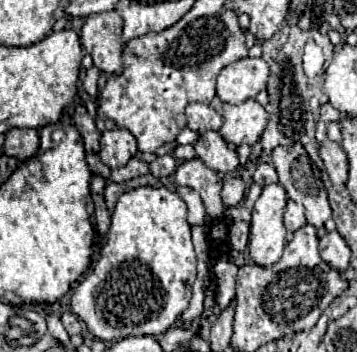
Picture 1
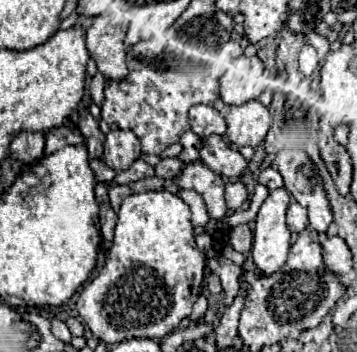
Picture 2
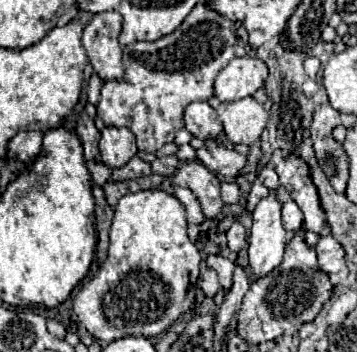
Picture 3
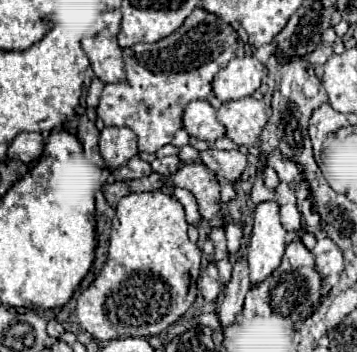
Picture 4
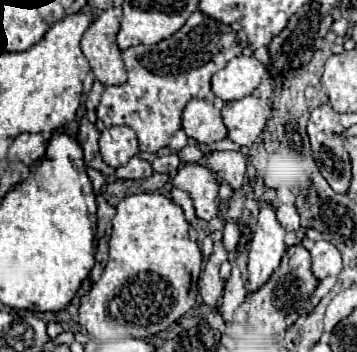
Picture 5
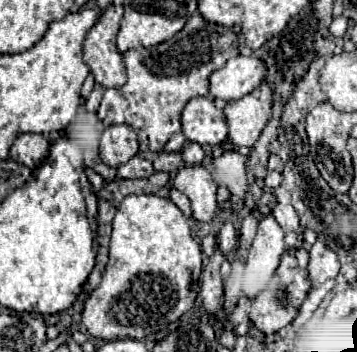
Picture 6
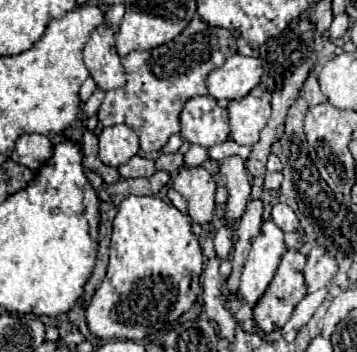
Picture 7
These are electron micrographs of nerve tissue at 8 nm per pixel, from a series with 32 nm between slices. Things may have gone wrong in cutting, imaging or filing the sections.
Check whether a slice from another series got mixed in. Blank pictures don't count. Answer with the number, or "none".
none

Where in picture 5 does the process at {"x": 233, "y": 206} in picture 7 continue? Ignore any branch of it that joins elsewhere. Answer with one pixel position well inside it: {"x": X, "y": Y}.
{"x": 231, "y": 166}

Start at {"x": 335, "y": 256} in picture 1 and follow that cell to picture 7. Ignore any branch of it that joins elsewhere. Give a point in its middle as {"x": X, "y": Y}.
{"x": 321, "y": 269}

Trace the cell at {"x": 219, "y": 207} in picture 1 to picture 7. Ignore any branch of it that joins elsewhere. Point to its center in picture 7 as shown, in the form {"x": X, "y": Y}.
{"x": 198, "y": 186}

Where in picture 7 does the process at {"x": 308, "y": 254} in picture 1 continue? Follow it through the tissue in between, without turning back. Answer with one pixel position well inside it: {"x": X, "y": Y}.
{"x": 288, "y": 287}

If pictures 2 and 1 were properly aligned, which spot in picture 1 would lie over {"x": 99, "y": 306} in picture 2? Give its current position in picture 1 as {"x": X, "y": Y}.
{"x": 95, "y": 304}

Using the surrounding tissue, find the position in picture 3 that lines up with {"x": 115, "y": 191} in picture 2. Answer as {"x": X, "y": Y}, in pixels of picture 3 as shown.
{"x": 111, "y": 189}

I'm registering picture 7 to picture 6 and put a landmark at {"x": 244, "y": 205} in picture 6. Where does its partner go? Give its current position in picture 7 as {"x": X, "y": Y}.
{"x": 244, "y": 205}

